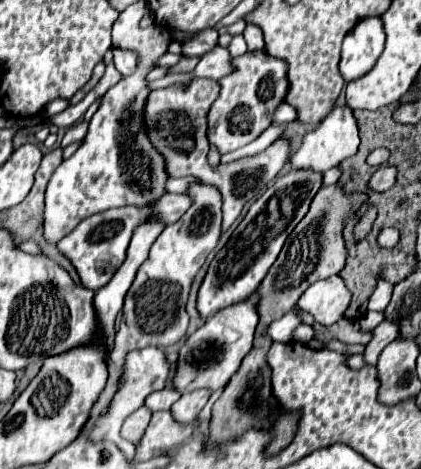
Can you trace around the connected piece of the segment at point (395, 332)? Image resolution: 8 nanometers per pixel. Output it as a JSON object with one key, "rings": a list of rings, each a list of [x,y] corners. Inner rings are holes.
{"rings":[[[381,322],[375,330],[373,330],[373,338],[369,340],[369,344],[365,346],[365,354],[363,360],[367,366],[375,366],[377,364],[377,356],[381,354],[381,350],[393,342],[399,336],[399,328],[395,324],[389,322]]]}

